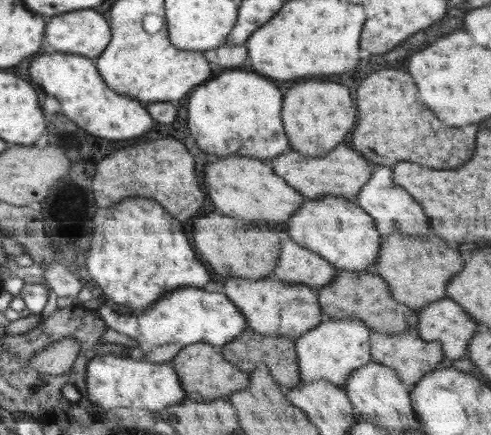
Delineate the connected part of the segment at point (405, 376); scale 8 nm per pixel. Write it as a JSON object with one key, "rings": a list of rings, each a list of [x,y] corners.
{"rings":[[[410,328],[401,334],[383,334],[370,330],[370,357],[374,362],[393,368],[407,388],[417,385],[422,376],[440,368],[445,362],[442,344],[437,340],[425,342],[417,328]]]}

